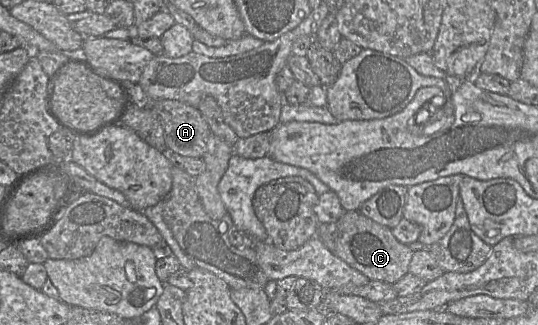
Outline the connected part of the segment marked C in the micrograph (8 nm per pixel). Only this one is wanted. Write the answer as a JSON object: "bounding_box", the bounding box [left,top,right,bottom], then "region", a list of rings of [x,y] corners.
{"bounding_box":[317,211,413,284],"region":[[[344,211],[334,223],[319,223],[317,235],[324,245],[370,280],[394,284],[409,272],[413,251],[407,244],[398,241],[392,230],[357,211]]]}

